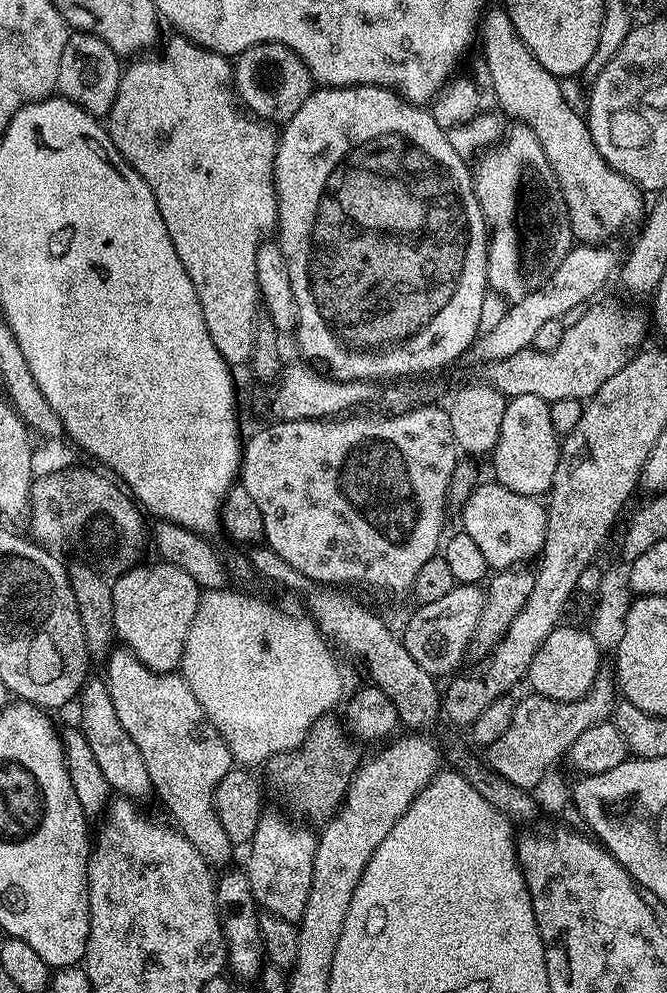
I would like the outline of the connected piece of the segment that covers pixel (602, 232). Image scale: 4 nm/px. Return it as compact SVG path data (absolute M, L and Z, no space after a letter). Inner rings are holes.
M492 6L485 11L478 29L478 48L479 44L484 51L484 64L488 67L487 83L491 92L496 95L499 111L505 117L513 116L511 119L515 123L524 124L530 130L534 130L534 134L542 142L542 148L546 150L550 166L558 178L558 186L566 198L566 210L570 214L573 237L580 244L604 246L612 242L608 240L622 235L627 228L635 229L646 216L645 193L630 178L618 174L618 170L608 165L606 158L602 158L598 146L594 146L592 141L587 119L581 113L579 116L568 105L568 100L564 97L564 88L560 85L563 83L554 74L550 74L550 70L546 70L546 66L542 66L542 62L534 58L534 54L530 54L526 42L518 38L518 30L514 30L514 22L510 22L503 7Z

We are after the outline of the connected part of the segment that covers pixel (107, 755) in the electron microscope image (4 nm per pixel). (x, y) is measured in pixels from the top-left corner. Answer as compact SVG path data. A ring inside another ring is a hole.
M89 679L80 690L80 721L78 727L81 734L90 742L90 751L102 769L102 775L111 786L113 793L121 797L144 802L147 796L153 795L150 774L146 774L146 762L142 762L142 754L138 754L138 746L134 746L134 738L126 734L122 722L118 722L118 713L114 710L114 702L110 702L108 685L103 679Z

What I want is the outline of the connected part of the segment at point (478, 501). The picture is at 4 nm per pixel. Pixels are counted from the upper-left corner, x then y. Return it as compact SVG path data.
M480 482L463 501L462 508L462 530L481 548L489 569L515 568L544 551L548 510L537 497L514 494L514 490L495 482Z

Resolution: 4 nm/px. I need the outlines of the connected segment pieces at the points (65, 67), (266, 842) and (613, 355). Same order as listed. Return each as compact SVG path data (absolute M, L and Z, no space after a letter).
M73 31L66 42L66 50L62 50L62 66L58 66L56 86L64 99L82 106L82 110L86 110L91 116L104 118L114 106L121 71L121 57L110 50L110 46L102 42L102 38L89 32Z
M261 811L260 824L247 845L246 871L250 878L250 890L263 911L298 922L306 910L318 836L315 831L311 832L313 829L307 823L295 824L291 820L293 817L288 816L280 812Z
M593 303L586 310L589 312L561 334L553 352L536 352L535 347L530 347L510 358L491 361L487 365L487 383L506 398L534 394L549 402L562 398L581 402L591 400L602 382L614 378L614 374L637 355L639 344L644 340L644 320L638 313L623 312L616 304L600 303Z

